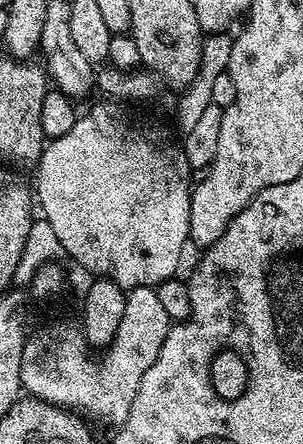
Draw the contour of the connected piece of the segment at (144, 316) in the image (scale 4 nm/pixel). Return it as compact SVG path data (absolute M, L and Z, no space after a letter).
M145 285L127 292L124 319L120 319L120 329L101 354L99 365L90 358L91 350L77 324L54 321L35 333L33 330L24 343L20 363L23 390L31 397L61 405L78 415L99 413L111 427L122 425L124 419L128 419L128 411L132 411L132 399L136 399L140 379L144 379L144 371L156 363L156 355L160 355L160 347L164 347L171 324L156 289Z

